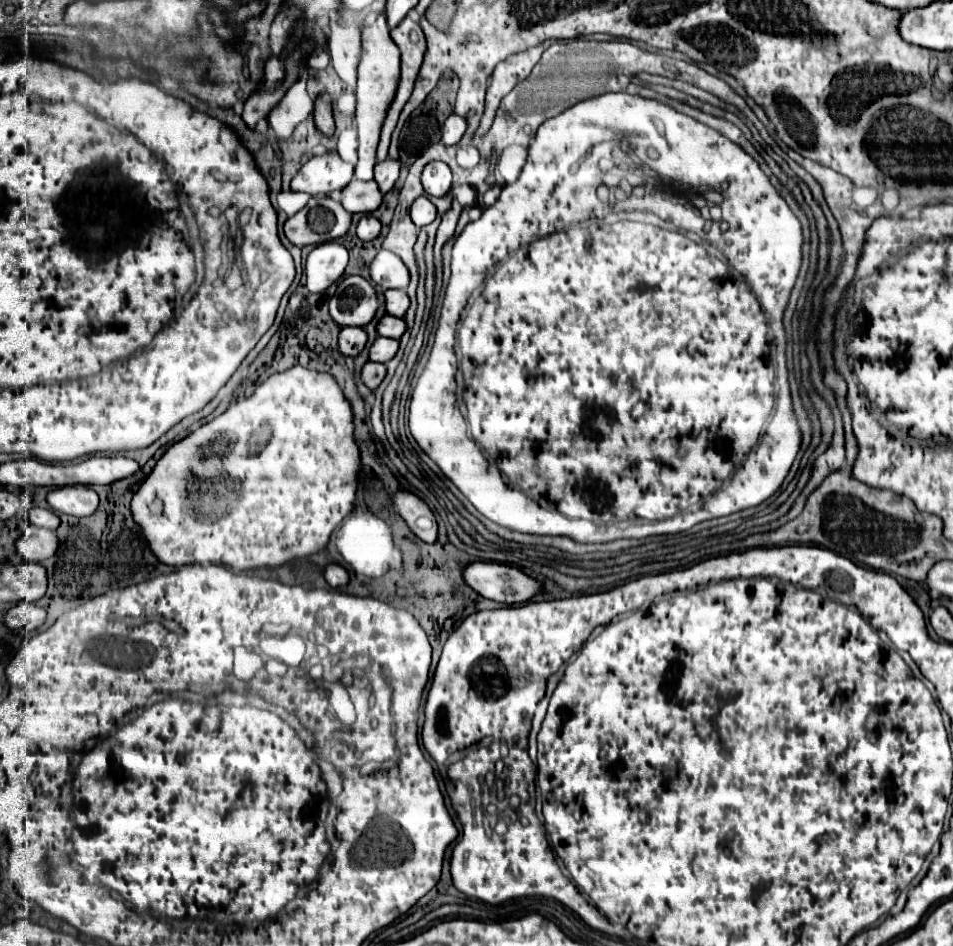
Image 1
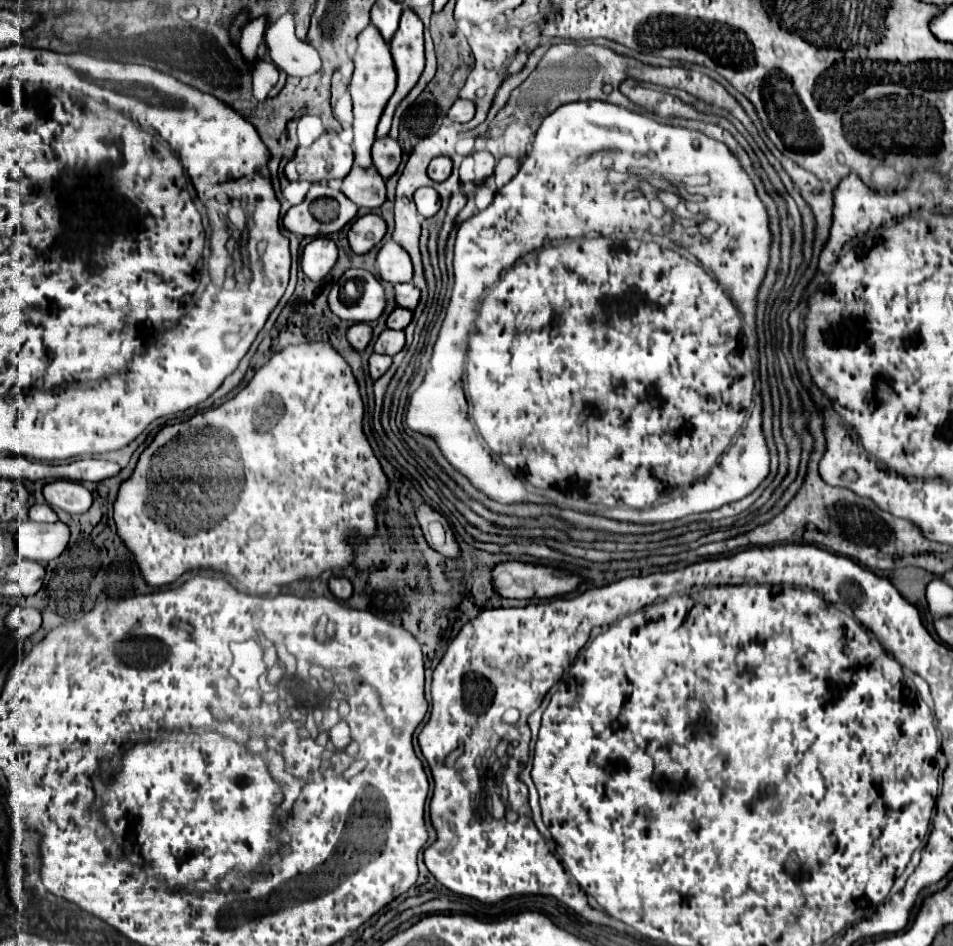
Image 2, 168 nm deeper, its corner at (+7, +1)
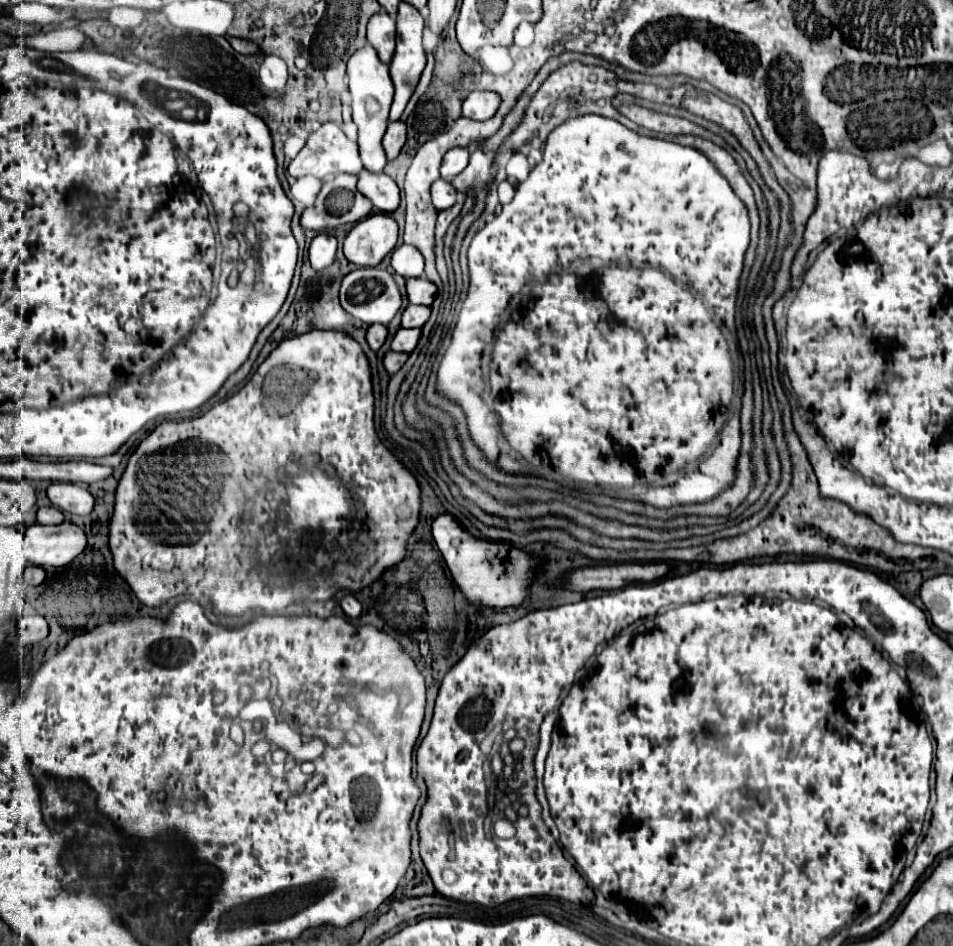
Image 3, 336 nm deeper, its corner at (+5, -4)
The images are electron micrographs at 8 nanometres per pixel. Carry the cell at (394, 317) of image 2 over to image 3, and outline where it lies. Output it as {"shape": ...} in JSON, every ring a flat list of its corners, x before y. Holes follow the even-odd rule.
{"shape":[[408,305,402,313,402,327,422,327,430,317,430,307]]}

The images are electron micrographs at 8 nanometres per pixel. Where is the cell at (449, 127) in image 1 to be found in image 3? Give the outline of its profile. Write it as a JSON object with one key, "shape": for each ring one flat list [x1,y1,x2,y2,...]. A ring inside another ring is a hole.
{"shape":[[472,91,462,105,462,117,486,121,496,113,496,109,498,109,498,95,490,91]]}

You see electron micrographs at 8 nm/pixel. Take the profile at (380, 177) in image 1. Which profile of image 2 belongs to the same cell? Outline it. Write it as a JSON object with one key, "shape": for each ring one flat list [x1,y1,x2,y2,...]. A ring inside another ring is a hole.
{"shape":[[390,136,378,138,372,146,372,160,382,178,390,178,398,170,400,156,402,156,400,144]]}

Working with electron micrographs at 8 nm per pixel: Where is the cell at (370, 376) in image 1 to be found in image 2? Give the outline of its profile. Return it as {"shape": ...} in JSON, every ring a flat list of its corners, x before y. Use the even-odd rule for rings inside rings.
{"shape":[[372,354,372,356,370,356,370,362,368,362,368,366,370,366,370,376,372,376,374,380,378,380,378,378,390,368,390,364,392,364,392,358,390,358,390,356,386,356,386,354]]}

